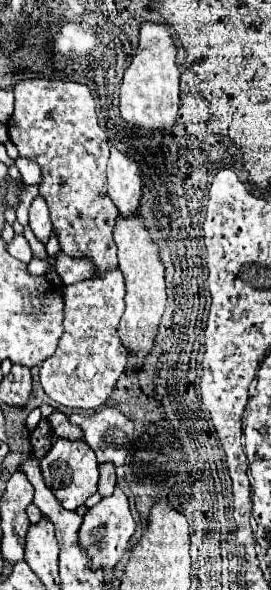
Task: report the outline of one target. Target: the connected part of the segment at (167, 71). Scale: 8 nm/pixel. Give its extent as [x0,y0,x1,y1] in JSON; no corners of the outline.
[119,21,179,129]

